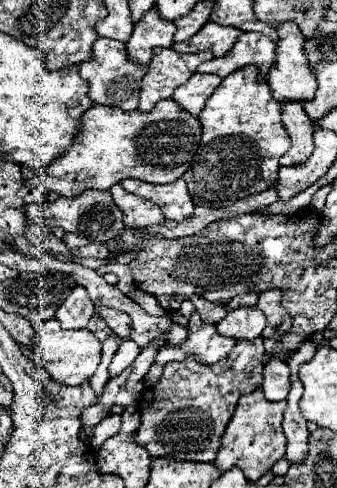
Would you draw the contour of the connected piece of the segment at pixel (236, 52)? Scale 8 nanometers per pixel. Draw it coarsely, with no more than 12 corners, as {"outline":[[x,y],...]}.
{"outline":[[243,33],[225,57],[197,71],[227,77],[249,63],[271,67],[275,43]]}

